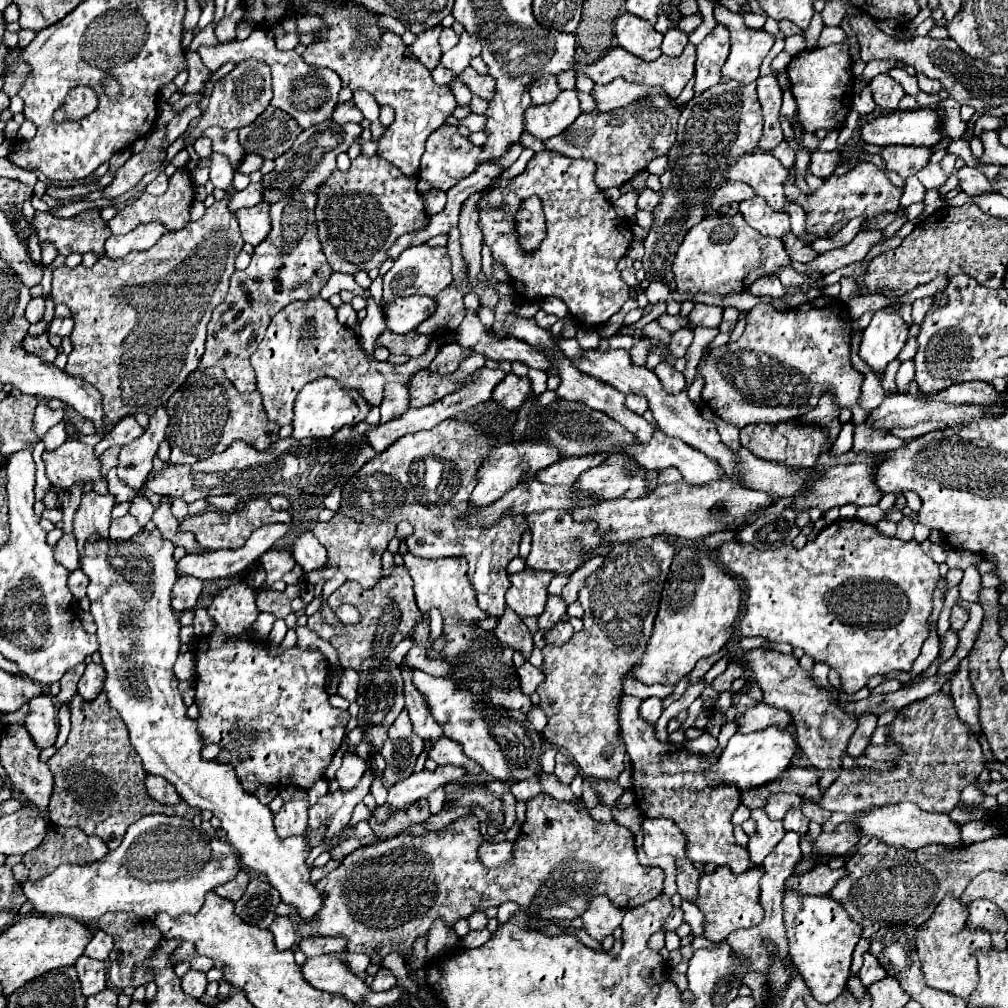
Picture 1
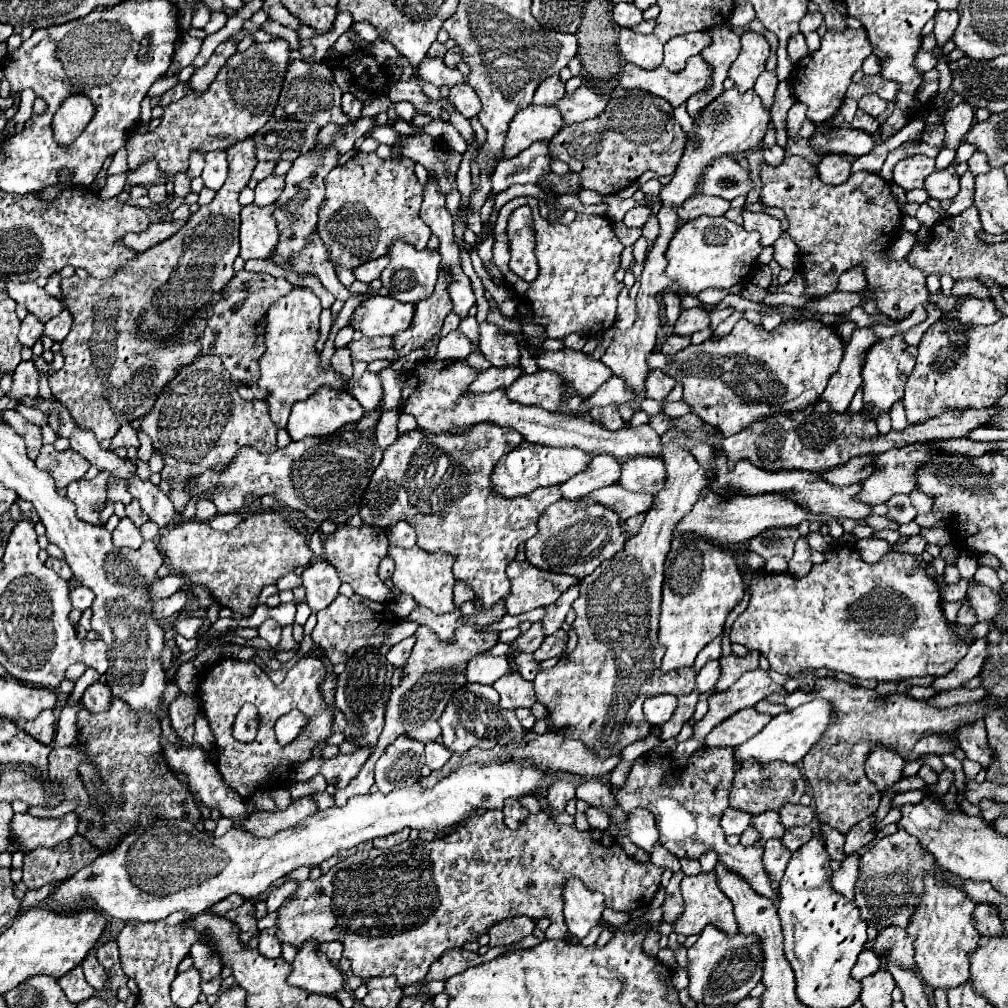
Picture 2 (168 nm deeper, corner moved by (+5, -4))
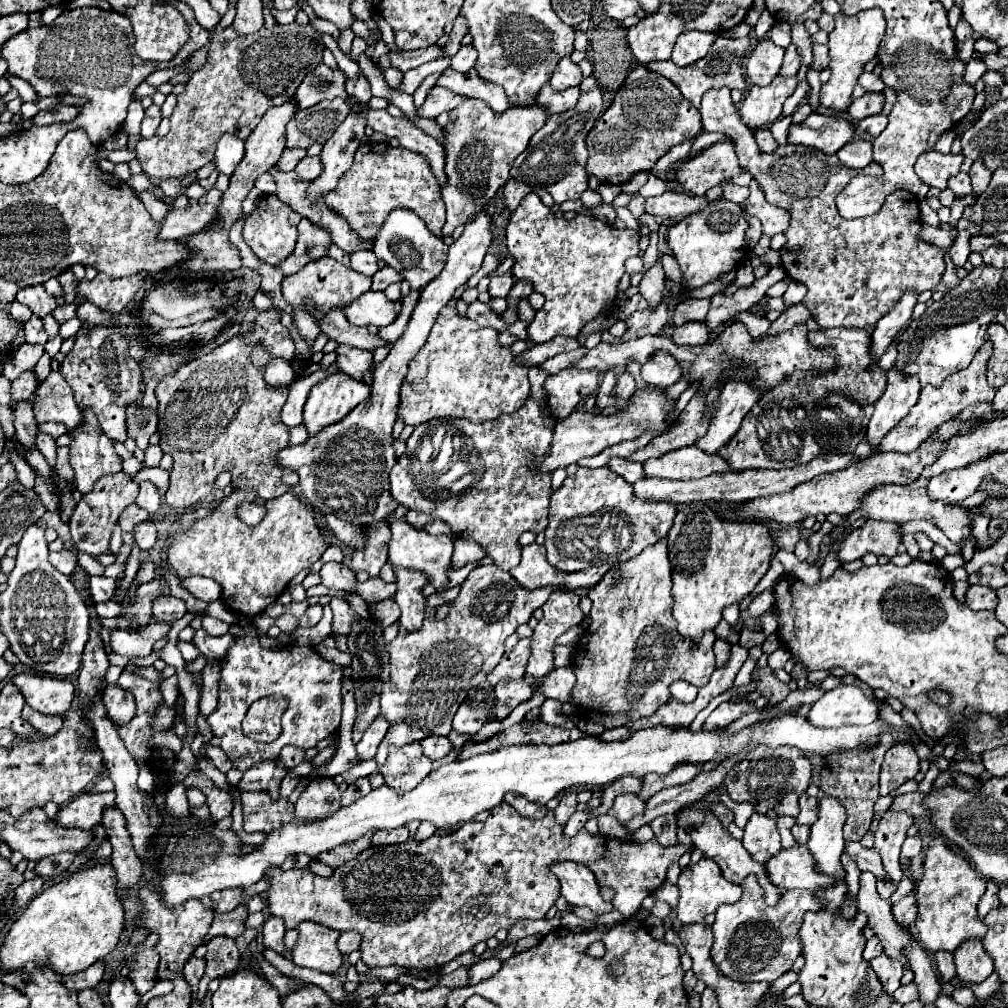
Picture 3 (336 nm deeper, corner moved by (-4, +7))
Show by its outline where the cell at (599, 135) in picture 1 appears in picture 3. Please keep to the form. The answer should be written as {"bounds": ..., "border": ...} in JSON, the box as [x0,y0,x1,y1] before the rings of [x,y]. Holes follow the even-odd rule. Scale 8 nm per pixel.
{"bounds":[586,65,702,185],"border":[[[638,65],[628,75],[624,85],[618,89],[614,103],[598,119],[596,127],[588,133],[586,145],[588,145],[590,157],[588,157],[588,163],[586,163],[586,171],[588,171],[588,175],[594,175],[604,183],[622,185],[622,183],[630,181],[632,175],[636,175],[638,171],[648,171],[656,163],[658,157],[666,155],[674,145],[694,137],[700,129],[702,129],[702,123],[700,123],[698,109],[682,97],[678,87],[672,85],[672,81],[668,81],[666,77],[652,73],[646,65]]]}

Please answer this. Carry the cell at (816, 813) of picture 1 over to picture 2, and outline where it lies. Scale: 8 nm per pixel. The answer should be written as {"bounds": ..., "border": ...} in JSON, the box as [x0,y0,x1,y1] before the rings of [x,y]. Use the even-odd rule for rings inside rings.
{"bounds":[819,824,845,860],"border":[[[819,824],[819,834],[825,840],[825,848],[829,852],[829,856],[833,860],[843,860],[845,852],[843,852],[843,844],[845,844],[845,836],[841,832],[835,832],[835,828],[827,828],[827,824]]]}

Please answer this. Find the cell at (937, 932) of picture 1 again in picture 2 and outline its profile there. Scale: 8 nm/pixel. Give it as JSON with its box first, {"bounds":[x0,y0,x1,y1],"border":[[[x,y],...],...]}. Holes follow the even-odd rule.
{"bounds":[907,876,981,988],"border":[[[925,876],[923,898],[911,916],[907,934],[915,938],[915,962],[919,966],[919,976],[925,984],[935,988],[955,988],[969,980],[969,960],[967,952],[979,946],[981,934],[975,928],[973,918],[975,902],[953,884],[937,884],[933,876]]]}

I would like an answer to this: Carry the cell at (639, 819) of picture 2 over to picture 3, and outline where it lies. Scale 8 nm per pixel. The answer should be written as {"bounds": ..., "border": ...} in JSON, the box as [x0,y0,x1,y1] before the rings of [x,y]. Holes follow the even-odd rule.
{"bounds":[608,793,644,823],"border":[[[626,793],[626,795],[618,795],[608,811],[608,815],[616,817],[620,823],[626,823],[630,821],[634,815],[640,815],[644,811],[644,801],[638,799],[638,795],[632,795],[632,793]]]}

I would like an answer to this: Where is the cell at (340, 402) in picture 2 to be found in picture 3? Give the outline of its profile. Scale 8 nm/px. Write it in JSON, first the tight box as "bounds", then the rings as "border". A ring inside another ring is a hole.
{"bounds":[304,371,370,437],"border":[[[334,371],[318,381],[304,405],[304,425],[314,437],[320,429],[344,419],[356,405],[370,397],[364,381],[352,381],[342,371]]]}

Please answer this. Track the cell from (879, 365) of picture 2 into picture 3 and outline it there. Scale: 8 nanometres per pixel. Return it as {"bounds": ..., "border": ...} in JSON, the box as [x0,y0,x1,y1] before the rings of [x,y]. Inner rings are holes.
{"bounds":[866,367,920,453],"border":[[[896,367],[888,371],[888,385],[884,395],[874,403],[874,415],[870,419],[866,439],[872,445],[872,453],[878,453],[884,435],[894,429],[916,405],[920,395],[920,383],[916,377],[904,377]]]}

